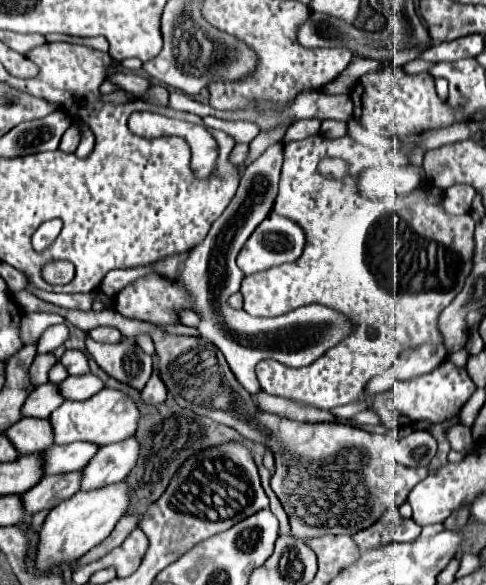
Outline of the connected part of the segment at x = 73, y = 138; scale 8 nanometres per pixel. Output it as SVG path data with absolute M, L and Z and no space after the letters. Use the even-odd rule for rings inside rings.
M69 126L65 136L61 138L61 144L59 144L59 150L63 152L75 152L77 150L77 144L79 144L79 128L77 126Z

